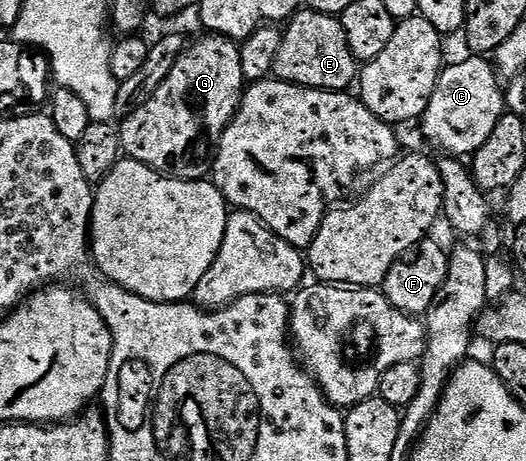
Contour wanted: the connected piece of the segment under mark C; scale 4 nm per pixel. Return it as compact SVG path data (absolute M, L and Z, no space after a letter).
M466 56L463 62L454 62L443 69L436 80L436 92L428 100L428 108L422 114L422 134L446 156L472 156L484 148L492 128L507 113L503 83L494 63L486 56Z

